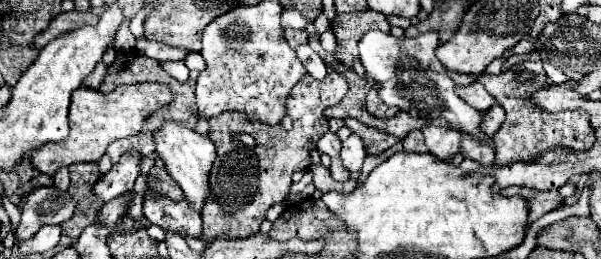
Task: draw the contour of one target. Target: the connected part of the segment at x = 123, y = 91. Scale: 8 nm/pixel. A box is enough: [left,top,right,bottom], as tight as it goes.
[32,82,172,176]

